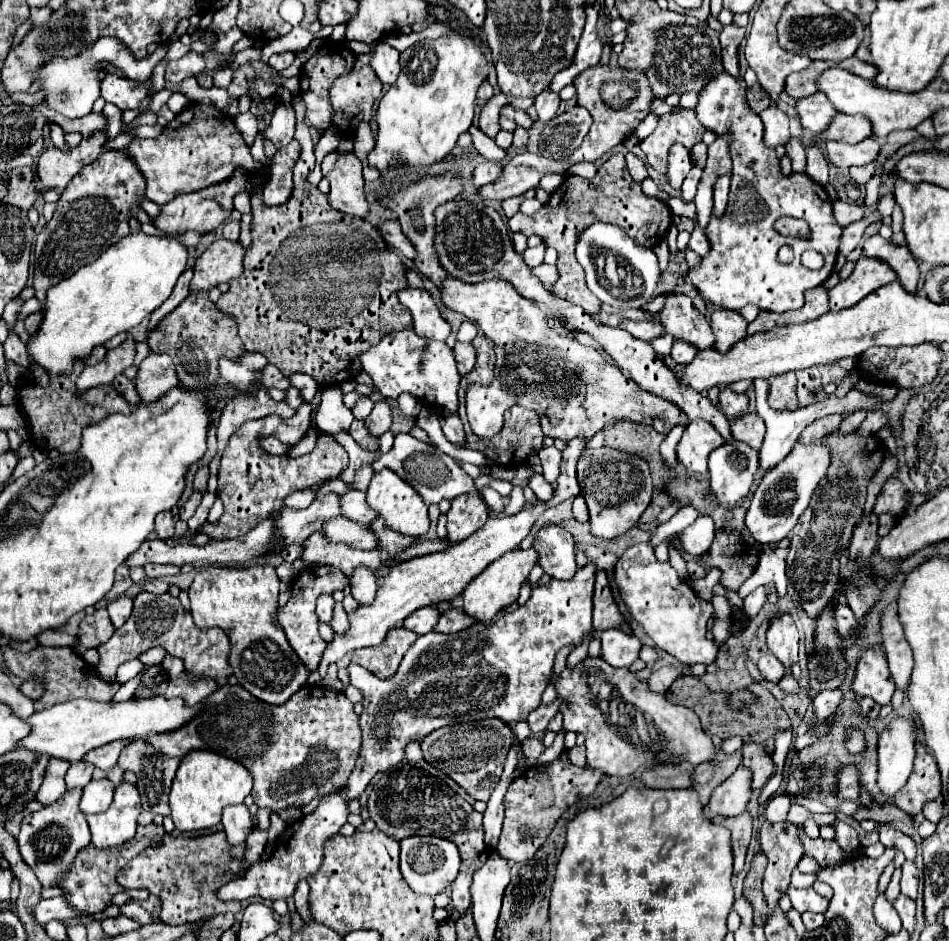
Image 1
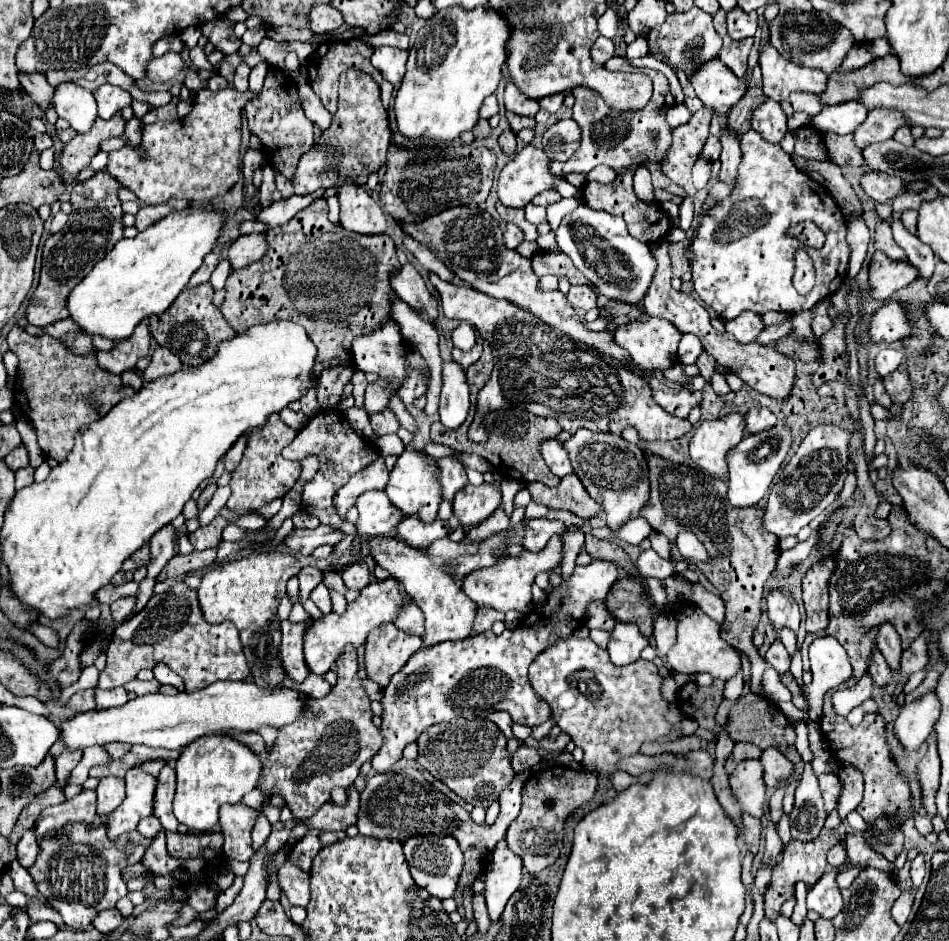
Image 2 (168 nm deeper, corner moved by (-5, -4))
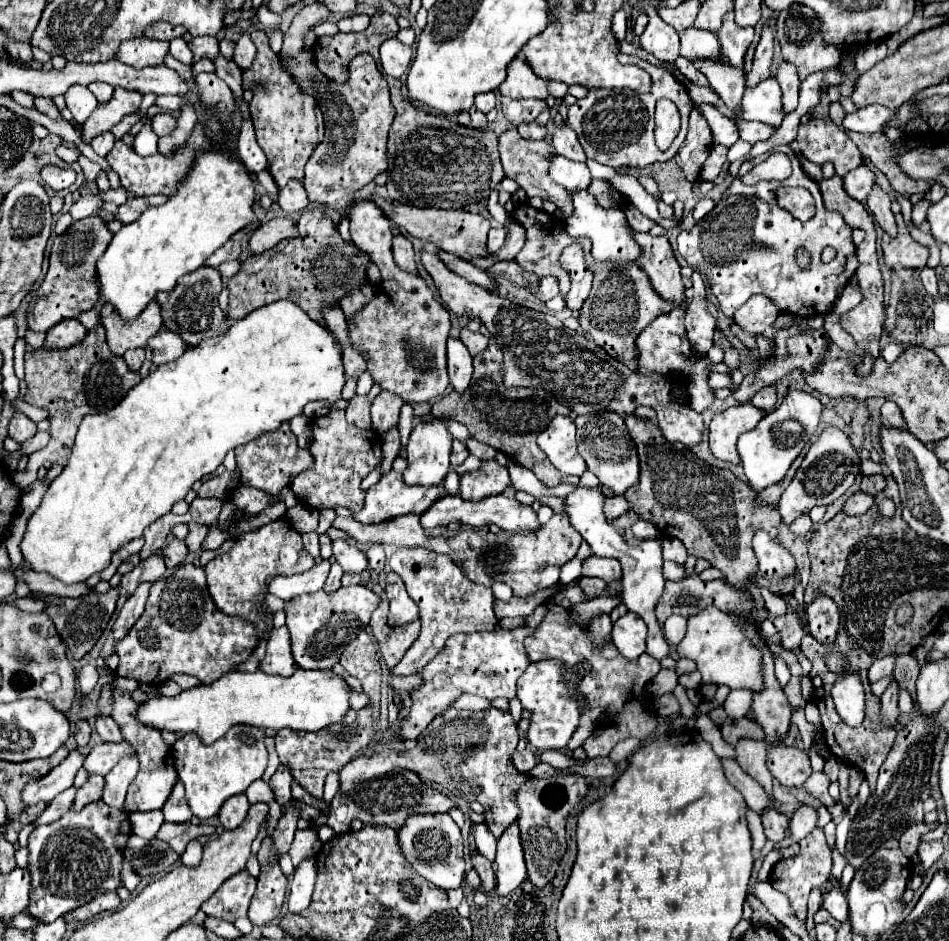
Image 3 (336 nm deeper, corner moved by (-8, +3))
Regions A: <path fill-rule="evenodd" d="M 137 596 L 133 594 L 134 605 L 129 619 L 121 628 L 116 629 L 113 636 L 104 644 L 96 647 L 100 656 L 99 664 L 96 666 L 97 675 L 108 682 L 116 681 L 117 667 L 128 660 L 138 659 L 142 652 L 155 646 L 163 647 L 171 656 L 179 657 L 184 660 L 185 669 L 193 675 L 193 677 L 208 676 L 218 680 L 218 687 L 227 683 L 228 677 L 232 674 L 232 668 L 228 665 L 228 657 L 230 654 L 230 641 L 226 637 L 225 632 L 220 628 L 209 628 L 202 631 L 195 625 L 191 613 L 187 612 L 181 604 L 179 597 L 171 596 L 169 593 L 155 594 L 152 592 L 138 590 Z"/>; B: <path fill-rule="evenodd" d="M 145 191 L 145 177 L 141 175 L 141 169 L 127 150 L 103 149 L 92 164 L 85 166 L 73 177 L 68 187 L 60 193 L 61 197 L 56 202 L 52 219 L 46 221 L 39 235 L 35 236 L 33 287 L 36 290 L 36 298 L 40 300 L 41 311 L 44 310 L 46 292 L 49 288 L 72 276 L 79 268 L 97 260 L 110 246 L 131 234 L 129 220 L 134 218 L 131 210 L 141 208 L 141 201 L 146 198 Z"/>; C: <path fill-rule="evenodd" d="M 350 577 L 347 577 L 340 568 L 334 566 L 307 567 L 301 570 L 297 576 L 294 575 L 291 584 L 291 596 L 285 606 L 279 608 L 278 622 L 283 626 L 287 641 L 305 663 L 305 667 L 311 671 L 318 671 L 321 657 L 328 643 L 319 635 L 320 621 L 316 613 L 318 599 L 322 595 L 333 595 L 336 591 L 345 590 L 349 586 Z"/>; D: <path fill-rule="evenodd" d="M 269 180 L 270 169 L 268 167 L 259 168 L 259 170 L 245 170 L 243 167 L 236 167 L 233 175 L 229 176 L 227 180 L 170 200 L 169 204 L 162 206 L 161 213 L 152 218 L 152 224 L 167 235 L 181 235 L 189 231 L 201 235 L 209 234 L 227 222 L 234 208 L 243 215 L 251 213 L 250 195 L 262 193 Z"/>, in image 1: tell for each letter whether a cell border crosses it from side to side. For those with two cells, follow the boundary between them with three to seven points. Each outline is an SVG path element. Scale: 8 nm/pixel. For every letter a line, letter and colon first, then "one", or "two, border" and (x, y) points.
A: one
B: one
C: one
D: two, border (250, 194), (246, 191), (239, 193), (232, 200), (234, 207)

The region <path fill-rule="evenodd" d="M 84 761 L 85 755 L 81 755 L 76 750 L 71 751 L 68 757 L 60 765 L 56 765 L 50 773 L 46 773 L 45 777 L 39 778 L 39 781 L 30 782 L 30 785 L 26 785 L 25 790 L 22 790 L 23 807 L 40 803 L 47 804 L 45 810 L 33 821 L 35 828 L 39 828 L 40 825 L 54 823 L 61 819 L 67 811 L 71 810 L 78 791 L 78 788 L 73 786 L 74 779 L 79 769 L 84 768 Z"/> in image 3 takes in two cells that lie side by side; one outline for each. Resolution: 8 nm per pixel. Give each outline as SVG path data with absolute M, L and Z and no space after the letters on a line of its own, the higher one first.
M79 751L69 752L68 757L50 773L46 773L45 777L26 785L25 790L22 790L23 807L51 803L59 793L73 786L79 769L84 768L84 761L85 755L81 755Z
M75 786L68 787L65 792L59 793L54 797L53 801L47 804L47 807L40 813L39 817L33 821L35 828L61 819L67 811L71 810L77 791L78 788L75 788Z

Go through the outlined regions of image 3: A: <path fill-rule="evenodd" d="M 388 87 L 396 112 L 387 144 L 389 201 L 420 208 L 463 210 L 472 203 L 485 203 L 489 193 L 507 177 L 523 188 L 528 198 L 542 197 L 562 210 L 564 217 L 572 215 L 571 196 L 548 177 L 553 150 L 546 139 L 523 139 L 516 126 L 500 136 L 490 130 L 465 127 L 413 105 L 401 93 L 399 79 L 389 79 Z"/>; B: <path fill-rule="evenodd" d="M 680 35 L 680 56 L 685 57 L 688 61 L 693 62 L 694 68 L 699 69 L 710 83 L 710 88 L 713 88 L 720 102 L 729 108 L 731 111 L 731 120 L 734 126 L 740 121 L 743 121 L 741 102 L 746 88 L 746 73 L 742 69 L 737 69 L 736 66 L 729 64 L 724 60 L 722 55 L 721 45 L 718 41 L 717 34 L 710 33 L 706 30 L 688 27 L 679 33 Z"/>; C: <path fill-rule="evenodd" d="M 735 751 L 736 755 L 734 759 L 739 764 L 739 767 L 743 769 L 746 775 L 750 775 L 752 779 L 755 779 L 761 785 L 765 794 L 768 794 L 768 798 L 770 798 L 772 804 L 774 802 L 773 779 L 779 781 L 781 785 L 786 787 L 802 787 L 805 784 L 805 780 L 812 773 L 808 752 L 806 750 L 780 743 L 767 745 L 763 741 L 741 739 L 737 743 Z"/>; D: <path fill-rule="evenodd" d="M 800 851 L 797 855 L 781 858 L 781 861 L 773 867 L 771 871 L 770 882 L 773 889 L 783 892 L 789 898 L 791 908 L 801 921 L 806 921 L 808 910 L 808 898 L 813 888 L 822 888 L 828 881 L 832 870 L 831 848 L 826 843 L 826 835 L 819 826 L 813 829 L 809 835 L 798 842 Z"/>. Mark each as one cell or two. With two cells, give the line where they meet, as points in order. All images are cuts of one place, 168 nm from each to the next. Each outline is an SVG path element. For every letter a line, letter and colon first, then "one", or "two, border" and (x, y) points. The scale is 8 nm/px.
A: two, border (498, 136), (499, 160), (505, 176)
B: two, border (722, 59), (712, 60), (706, 58), (691, 61)
C: two, border (767, 745), (765, 763), (773, 778)
D: one

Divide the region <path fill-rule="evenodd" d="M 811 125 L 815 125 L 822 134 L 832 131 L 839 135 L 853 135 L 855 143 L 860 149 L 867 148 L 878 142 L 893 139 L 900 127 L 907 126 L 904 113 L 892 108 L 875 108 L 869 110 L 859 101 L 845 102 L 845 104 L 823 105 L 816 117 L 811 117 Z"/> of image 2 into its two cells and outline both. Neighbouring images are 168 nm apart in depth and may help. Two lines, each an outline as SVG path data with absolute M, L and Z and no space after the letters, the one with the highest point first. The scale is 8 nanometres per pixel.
M859 101L823 105L821 112L811 117L811 125L815 125L822 134L832 131L839 135L853 135L866 121L869 112L866 105Z
M875 108L868 113L866 121L853 133L855 143L860 149L878 142L893 139L900 127L907 126L904 113L892 108Z

